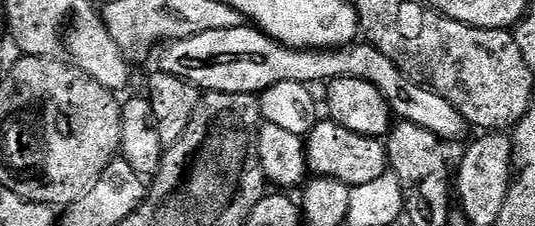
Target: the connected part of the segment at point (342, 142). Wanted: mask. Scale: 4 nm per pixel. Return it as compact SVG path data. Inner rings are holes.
M329 118L319 119L305 141L306 167L315 177L332 178L355 188L373 182L388 171L386 145L379 137L352 134L352 130L344 130L344 126Z

